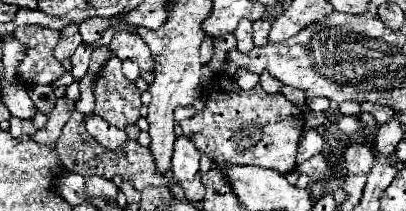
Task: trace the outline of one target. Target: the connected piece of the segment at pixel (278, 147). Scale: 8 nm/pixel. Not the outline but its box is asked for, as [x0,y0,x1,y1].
[180,74,304,174]

